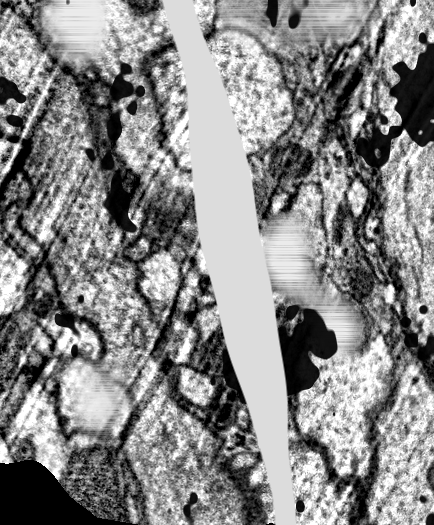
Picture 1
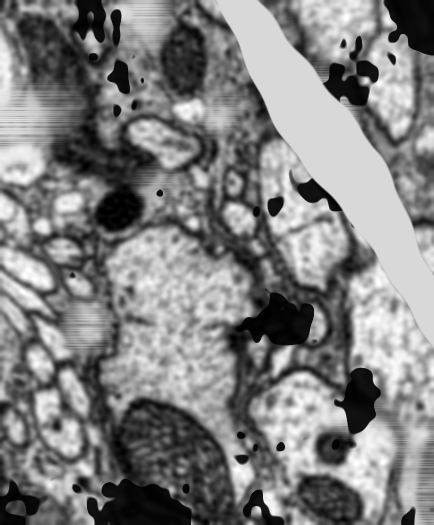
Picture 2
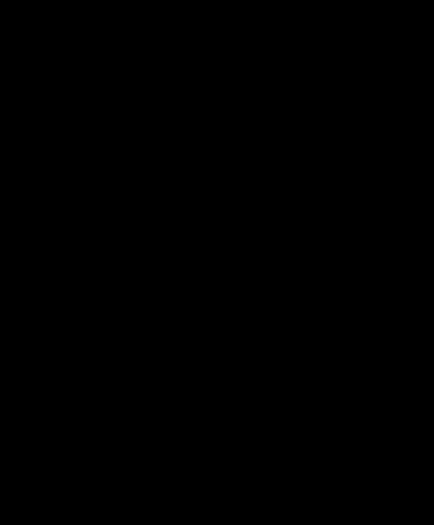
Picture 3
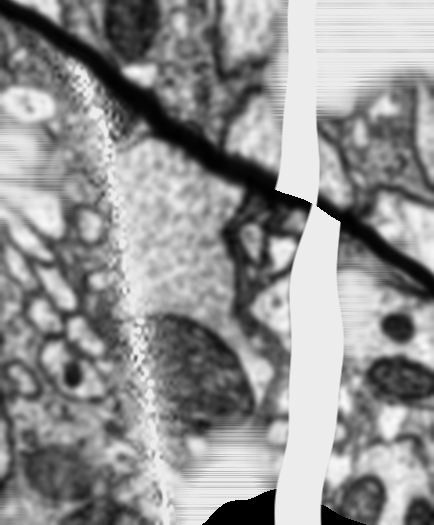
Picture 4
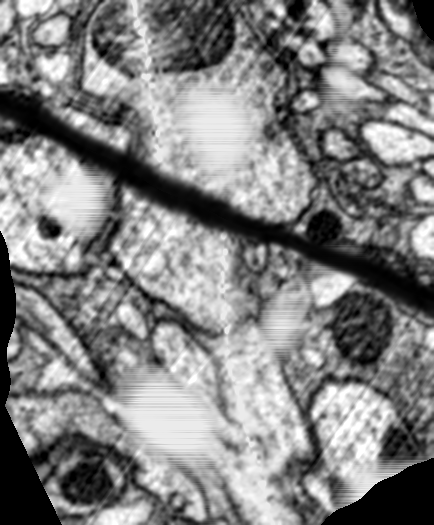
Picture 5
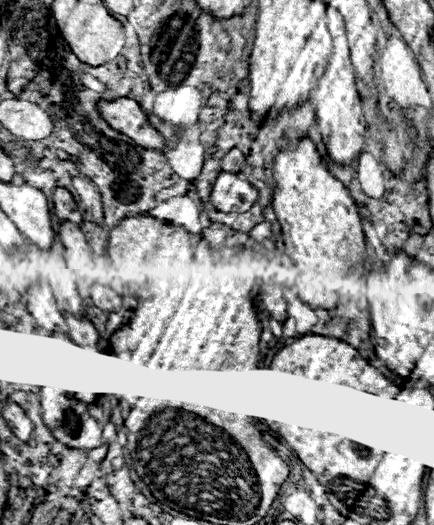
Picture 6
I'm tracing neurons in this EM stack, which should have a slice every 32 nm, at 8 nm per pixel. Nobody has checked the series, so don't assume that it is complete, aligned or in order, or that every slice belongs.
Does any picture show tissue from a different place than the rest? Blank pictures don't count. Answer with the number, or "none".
1

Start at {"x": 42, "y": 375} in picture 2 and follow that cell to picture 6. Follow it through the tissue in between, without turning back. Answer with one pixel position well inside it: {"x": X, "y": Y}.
{"x": 46, "y": 310}

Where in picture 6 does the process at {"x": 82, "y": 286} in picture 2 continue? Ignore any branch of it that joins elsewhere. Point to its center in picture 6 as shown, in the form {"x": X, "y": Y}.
{"x": 77, "y": 247}

